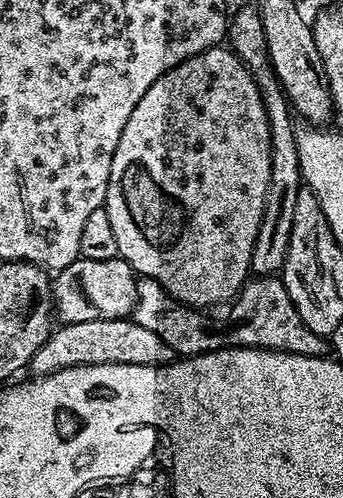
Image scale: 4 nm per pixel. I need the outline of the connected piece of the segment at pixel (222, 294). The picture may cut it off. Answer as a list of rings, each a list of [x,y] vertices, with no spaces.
[[[231,47],[207,48],[202,54],[191,56],[186,62],[162,74],[162,78],[158,78],[158,82],[154,82],[154,86],[142,94],[142,102],[134,106],[134,114],[130,114],[126,130],[122,130],[122,138],[118,138],[114,158],[110,162],[110,178],[103,208],[106,214],[110,214],[110,227],[114,230],[114,239],[118,241],[119,259],[125,260],[137,277],[154,278],[154,282],[158,282],[175,300],[189,304],[191,308],[212,310],[235,300],[240,289],[248,283],[252,272],[254,242],[258,238],[258,226],[262,226],[262,212],[270,186],[271,157],[270,126],[260,97],[260,88],[251,70],[240,61]]]

